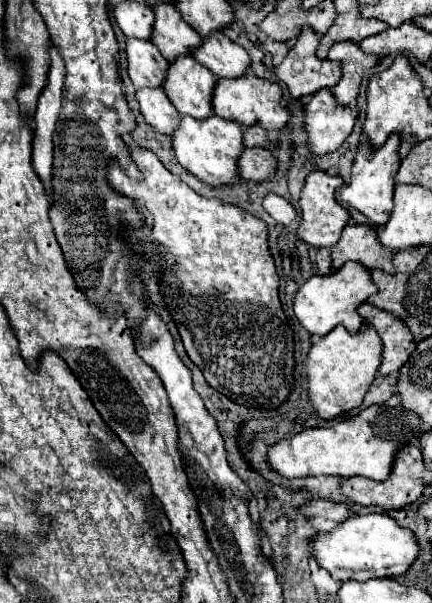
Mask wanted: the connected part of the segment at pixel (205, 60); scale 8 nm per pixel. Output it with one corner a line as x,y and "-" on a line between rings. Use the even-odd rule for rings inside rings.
212,32
206,36
198,48
190,50
190,56
216,76
242,76
250,66
250,56
246,56
246,50
222,32

